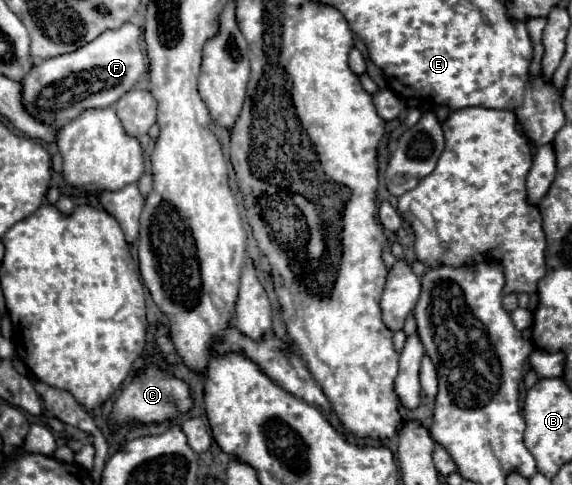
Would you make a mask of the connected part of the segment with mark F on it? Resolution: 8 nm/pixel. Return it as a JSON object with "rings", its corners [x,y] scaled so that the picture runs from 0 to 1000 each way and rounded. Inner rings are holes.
{"rings":[[[233,47],[184,64],[135,105],[79,122],[58,134],[37,167],[37,208],[58,245],[79,258],[114,258],[142,229],[194,221],[215,200],[257,142],[257,118],[247,101],[250,68]]]}

